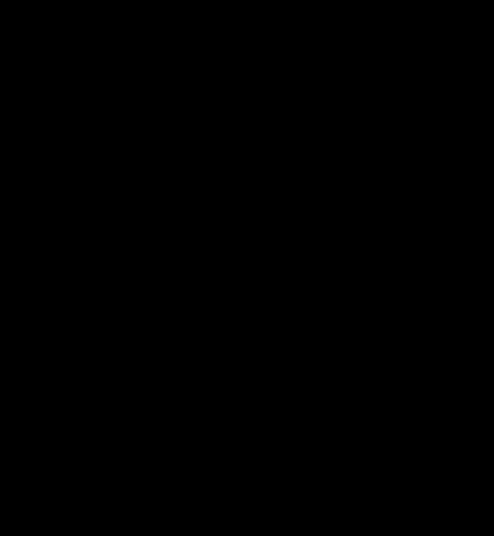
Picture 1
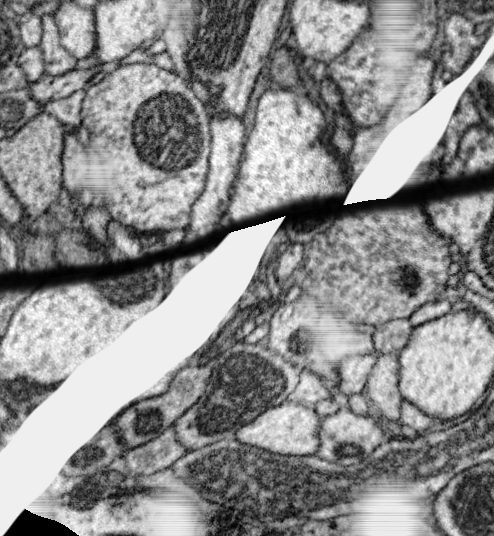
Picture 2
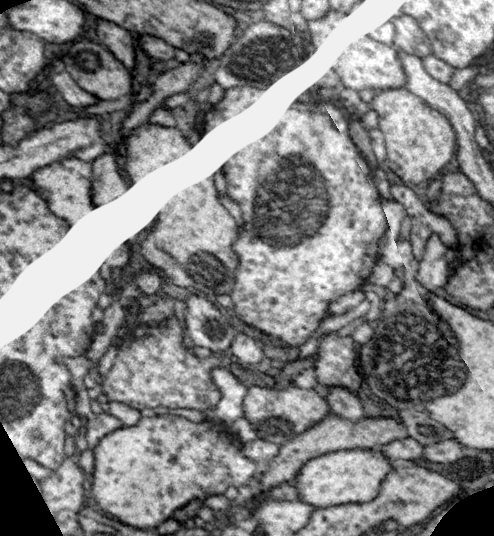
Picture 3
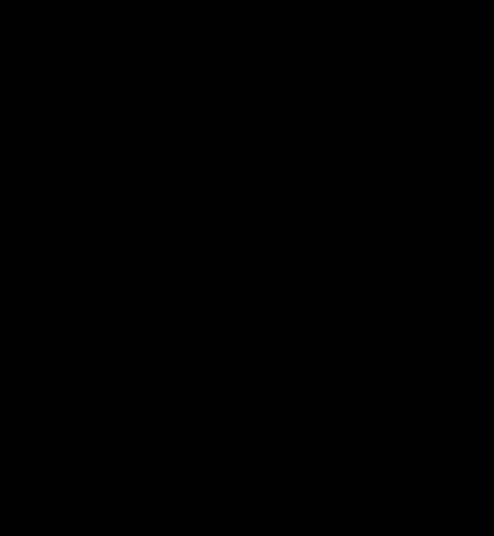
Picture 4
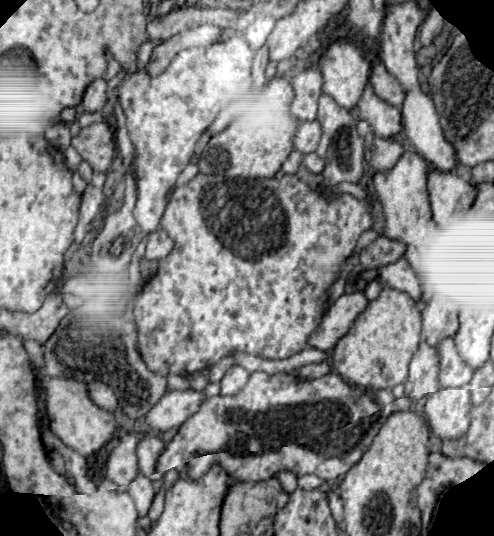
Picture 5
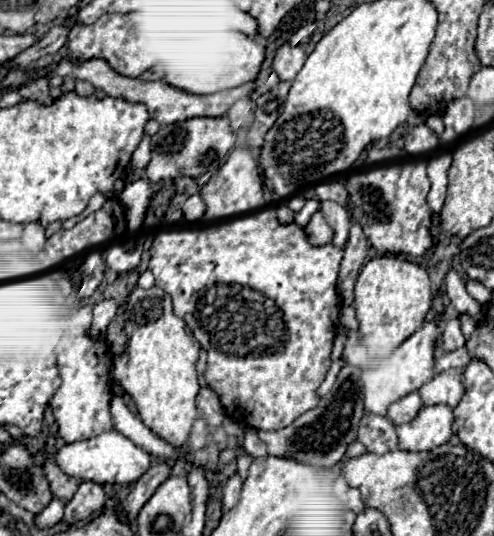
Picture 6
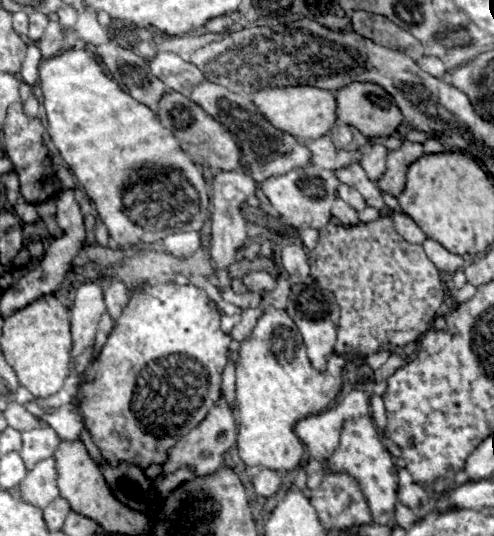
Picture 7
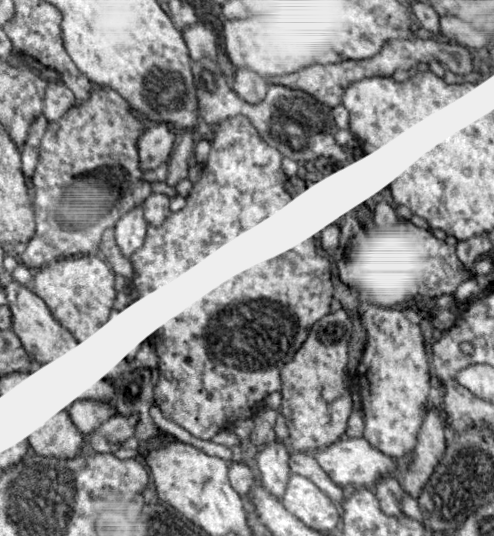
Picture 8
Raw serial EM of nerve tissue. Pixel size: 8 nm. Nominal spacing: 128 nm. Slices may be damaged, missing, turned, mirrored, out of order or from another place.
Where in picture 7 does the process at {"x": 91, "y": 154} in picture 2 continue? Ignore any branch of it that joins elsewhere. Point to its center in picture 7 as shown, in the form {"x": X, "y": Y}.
{"x": 118, "y": 296}

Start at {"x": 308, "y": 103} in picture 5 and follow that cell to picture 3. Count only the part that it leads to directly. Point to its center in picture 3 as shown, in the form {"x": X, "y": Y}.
{"x": 79, "y": 137}

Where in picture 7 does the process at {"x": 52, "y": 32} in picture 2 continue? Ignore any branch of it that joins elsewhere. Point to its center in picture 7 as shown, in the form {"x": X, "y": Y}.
{"x": 37, "y": 444}

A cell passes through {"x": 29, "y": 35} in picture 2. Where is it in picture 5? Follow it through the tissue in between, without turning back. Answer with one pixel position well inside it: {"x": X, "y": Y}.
{"x": 398, "y": 275}

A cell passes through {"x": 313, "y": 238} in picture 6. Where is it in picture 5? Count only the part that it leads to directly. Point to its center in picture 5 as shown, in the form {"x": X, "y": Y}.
{"x": 232, "y": 382}

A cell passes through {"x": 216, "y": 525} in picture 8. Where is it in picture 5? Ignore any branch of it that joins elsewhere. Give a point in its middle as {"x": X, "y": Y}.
{"x": 402, "y": 190}

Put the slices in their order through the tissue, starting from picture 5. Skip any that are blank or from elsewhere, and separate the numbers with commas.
5, 8, 6, 3, 7, 2

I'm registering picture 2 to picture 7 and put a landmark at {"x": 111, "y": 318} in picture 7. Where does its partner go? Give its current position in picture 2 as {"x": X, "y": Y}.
{"x": 100, "y": 196}

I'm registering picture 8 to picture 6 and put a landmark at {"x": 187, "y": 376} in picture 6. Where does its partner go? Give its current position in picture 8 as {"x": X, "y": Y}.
{"x": 291, "y": 390}

